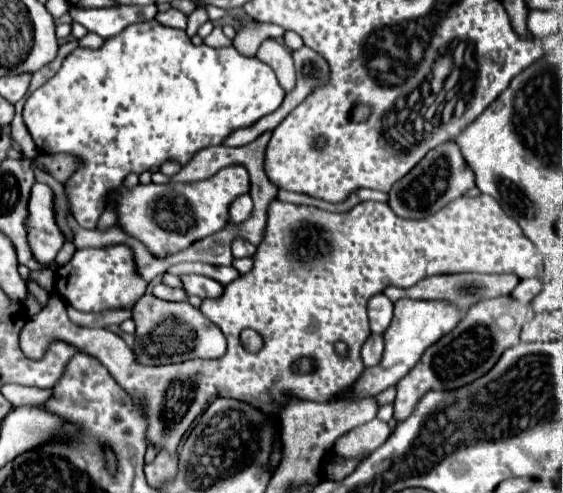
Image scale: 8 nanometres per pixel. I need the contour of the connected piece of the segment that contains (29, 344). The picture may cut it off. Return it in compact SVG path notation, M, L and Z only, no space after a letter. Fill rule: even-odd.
M478 195L478 197L462 197L461 202L451 202L448 207L440 209L438 213L434 213L432 217L426 217L422 221L412 221L412 219L404 219L404 217L398 217L396 213L392 213L390 205L388 203L372 203L372 201L364 201L360 205L356 205L356 209L348 211L348 213L328 213L328 211L322 211L322 209L316 209L316 207L306 207L306 205L288 205L288 203L282 203L282 201L272 201L270 203L270 209L268 209L268 225L266 225L266 237L262 241L262 245L258 247L260 255L254 257L254 269L248 273L248 275L240 275L236 281L228 283L224 287L224 291L218 299L204 299L202 303L202 311L204 315L214 323L218 325L226 339L228 339L228 351L224 357L220 359L214 359L214 361L204 361L204 359L192 359L192 361L184 361L184 363L174 363L174 365L140 365L138 361L134 361L134 351L124 343L124 339L108 329L102 329L102 327L96 327L96 329L90 329L90 327L80 327L76 323L72 323L68 319L68 313L66 313L66 307L64 303L58 299L58 297L50 297L48 305L38 313L38 315L32 315L26 323L26 327L22 329L22 335L20 335L20 347L22 351L30 357L30 359L40 359L44 355L44 351L48 349L48 345L52 341L66 341L70 345L74 345L78 351L86 351L90 353L92 357L100 359L102 365L106 365L106 369L110 371L110 375L128 391L132 393L132 397L140 399L140 401L148 401L148 443L156 445L158 449L168 449L168 451L176 451L182 435L190 429L192 421L208 407L208 401L212 397L232 397L232 399L238 399L238 401L248 401L248 405L256 405L256 409L264 409L264 413L272 413L272 417L276 417L278 421L278 413L284 409L284 405L290 401L290 399L302 399L302 401L316 401L316 403L328 403L332 401L336 395L344 393L344 391L350 391L352 385L356 383L356 379L360 377L360 373L364 371L364 363L362 363L362 357L360 357L360 349L364 345L364 341L368 339L370 335L370 325L368 325L368 315L366 315L366 303L370 297L382 293L386 287L412 287L414 283L418 283L420 279L424 277L430 277L430 275L442 275L442 273L462 273L462 271L478 271L478 273L514 273L518 275L520 279L524 277L536 277L538 271L540 271L540 253L538 253L538 247L532 245L532 241L524 235L524 231L520 229L520 225L508 217L504 213L504 209L498 205L498 201L490 195ZM242 329L254 329L256 333L260 333L264 345L258 353L246 353L246 349L242 347L240 343L240 331ZM336 341L344 341L348 343L350 347L350 355L348 357L340 357L336 355L334 351L334 343ZM304 355L310 355L316 363L316 373L310 373L310 375L298 375L292 371L292 363Z

